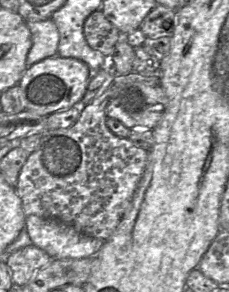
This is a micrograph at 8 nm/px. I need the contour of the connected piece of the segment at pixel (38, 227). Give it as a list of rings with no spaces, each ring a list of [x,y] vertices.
[[[30,215],[26,217],[25,226],[33,244],[52,259],[93,257],[104,244],[104,240],[85,235],[56,219]]]

